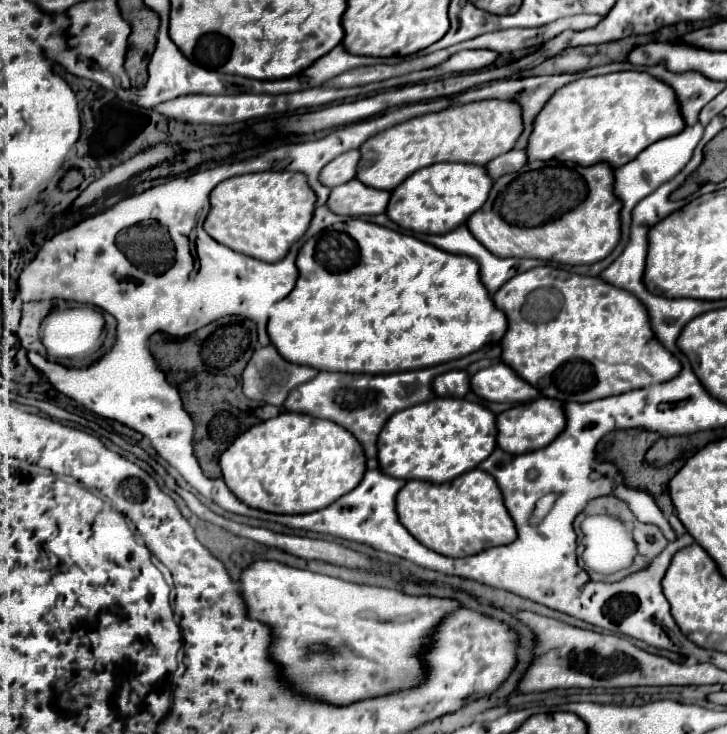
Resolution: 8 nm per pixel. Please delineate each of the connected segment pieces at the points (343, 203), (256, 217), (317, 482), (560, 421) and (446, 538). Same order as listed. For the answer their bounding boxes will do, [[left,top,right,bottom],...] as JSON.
[[328,180,390,216],[204,172,316,262],[218,412,366,514],[496,398,566,454],[396,468,516,558]]

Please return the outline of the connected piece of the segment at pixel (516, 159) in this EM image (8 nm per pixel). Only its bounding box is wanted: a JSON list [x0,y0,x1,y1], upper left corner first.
[486,150,526,178]

